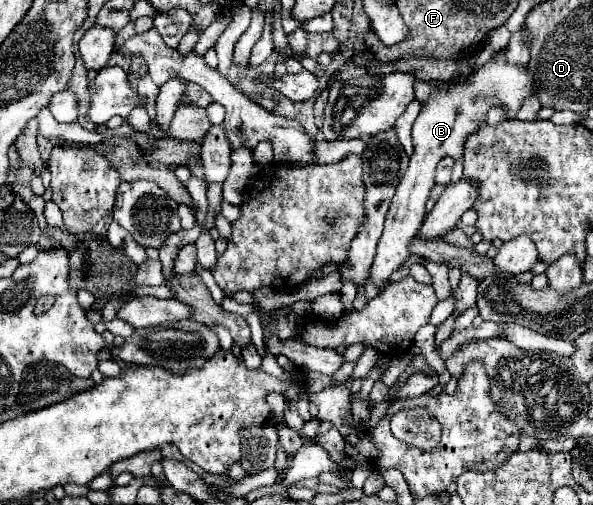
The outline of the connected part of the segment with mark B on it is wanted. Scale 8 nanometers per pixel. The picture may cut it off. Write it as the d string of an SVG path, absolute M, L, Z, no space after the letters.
M502 51L498 59L490 59L484 67L476 69L476 73L470 75L466 81L448 81L432 87L432 83L428 85L426 81L416 79L414 91L416 91L416 99L424 103L424 107L412 127L414 153L410 157L408 171L404 173L402 181L396 187L396 195L392 197L390 211L386 215L384 233L378 241L378 251L370 267L370 283L378 289L384 289L390 283L390 275L398 271L410 257L410 245L414 241L414 235L418 235L418 229L426 215L426 201L434 187L434 169L438 161L446 155L452 157L462 155L466 137L484 125L488 107L496 105L498 101L508 107L508 119L514 119L522 99L532 95L534 85L526 69L518 65L508 65L504 61L504 51Z

